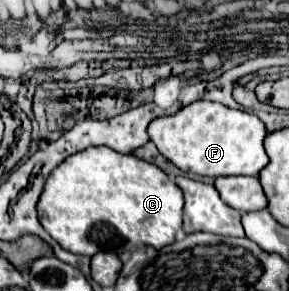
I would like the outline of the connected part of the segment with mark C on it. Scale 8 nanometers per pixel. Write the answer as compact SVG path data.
M92 146L82 152L72 154L62 162L62 166L54 168L48 176L44 192L38 202L40 222L46 232L68 252L94 256L98 252L114 252L124 254L142 244L152 248L168 246L176 240L176 232L182 228L182 208L184 208L184 194L164 174L158 166L136 158L134 154L120 154L106 146Z

